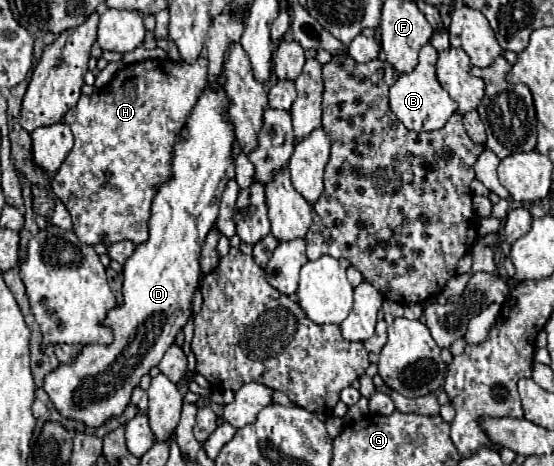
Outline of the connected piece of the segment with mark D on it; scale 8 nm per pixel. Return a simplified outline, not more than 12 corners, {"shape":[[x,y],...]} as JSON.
{"shape":[[220,74],[192,108],[108,346],[44,378],[88,428],[122,416],[192,318],[234,178]]}

